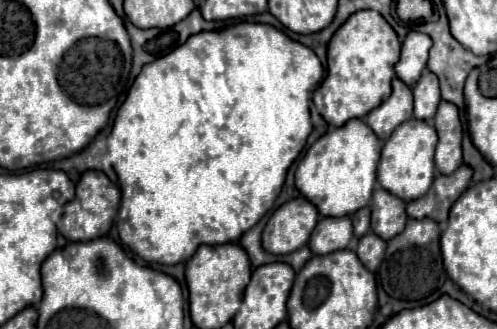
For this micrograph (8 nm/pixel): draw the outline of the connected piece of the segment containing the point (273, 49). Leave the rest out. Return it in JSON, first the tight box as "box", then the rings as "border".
{"box":[102,22,324,264],"border":[[[250,22],[234,24],[218,32],[194,34],[192,38],[188,38],[184,46],[178,46],[170,54],[144,66],[144,70],[136,76],[124,104],[118,108],[112,132],[108,136],[106,157],[102,160],[102,168],[104,168],[102,171],[114,185],[118,186],[122,195],[118,218],[116,218],[120,240],[144,260],[158,262],[158,264],[186,262],[192,258],[192,254],[196,252],[200,244],[236,242],[240,234],[250,230],[274,206],[274,200],[278,198],[282,190],[288,168],[300,156],[306,144],[306,138],[312,132],[310,98],[322,80],[322,72],[324,72],[322,64],[310,48],[306,48],[300,42],[290,40],[284,32],[280,32],[274,26],[250,24]]]}

